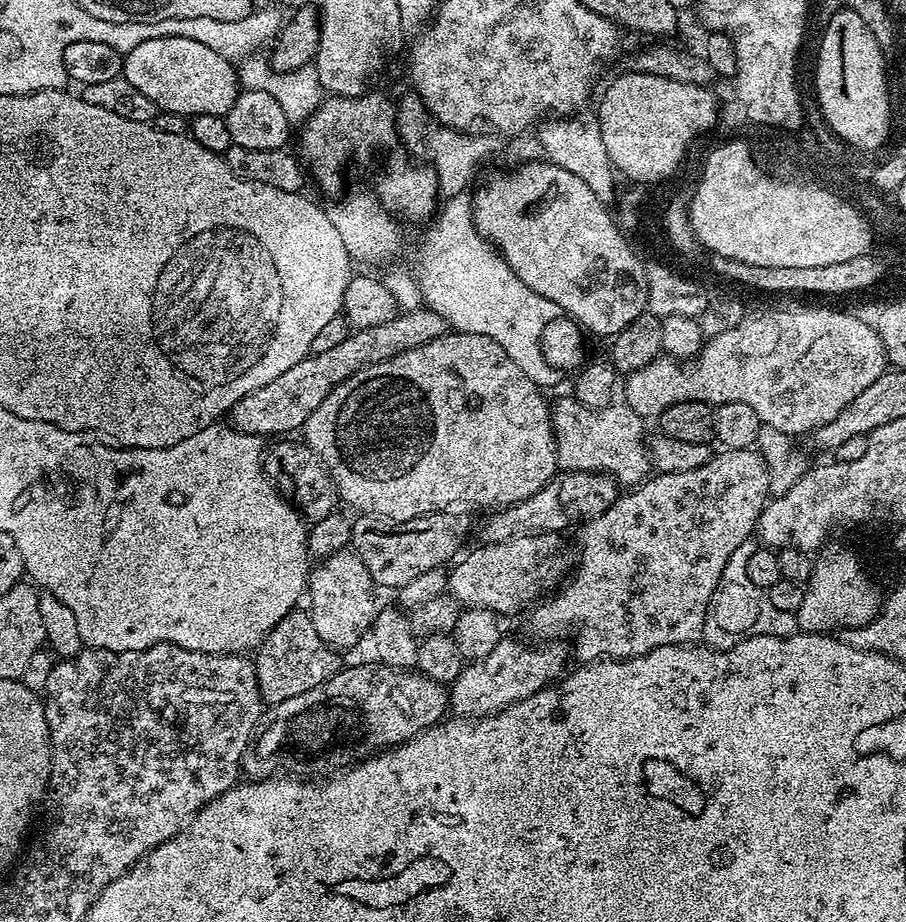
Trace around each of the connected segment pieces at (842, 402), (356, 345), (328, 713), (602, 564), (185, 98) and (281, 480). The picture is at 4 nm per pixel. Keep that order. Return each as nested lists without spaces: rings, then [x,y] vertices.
[[[796,308],[793,312],[760,312],[757,316],[748,314],[733,329],[705,339],[700,355],[695,357],[695,364],[696,368],[688,368],[692,366],[689,366],[685,361],[677,360],[674,356],[661,354],[646,366],[642,366],[642,370],[631,373],[627,377],[628,385],[625,388],[623,385],[622,388],[623,399],[639,416],[645,418],[651,418],[651,416],[652,418],[659,418],[670,406],[687,400],[701,400],[713,406],[725,404],[726,402],[746,402],[746,405],[758,414],[762,424],[769,424],[774,426],[774,430],[782,430],[788,436],[799,438],[803,432],[812,434],[815,433],[816,429],[826,426],[826,422],[834,422],[834,418],[838,418],[838,414],[842,414],[842,410],[846,410],[846,406],[850,406],[850,402],[854,402],[854,398],[858,398],[858,394],[862,394],[862,390],[866,390],[866,386],[878,382],[878,378],[889,367],[888,355],[882,344],[882,338],[876,333],[875,327],[869,321],[867,324],[866,321],[859,320],[858,317],[851,316],[848,312],[835,312],[832,308]]]
[[[421,306],[419,308],[397,314],[390,322],[369,328],[357,328],[349,331],[348,337],[338,346],[326,350],[323,354],[309,354],[298,366],[290,366],[283,374],[278,374],[274,382],[266,382],[266,386],[258,386],[250,394],[243,396],[232,407],[230,413],[231,427],[240,432],[254,434],[261,438],[280,438],[285,434],[292,434],[295,430],[303,429],[306,418],[322,406],[322,400],[337,384],[350,378],[364,368],[374,366],[378,362],[386,362],[406,350],[414,350],[434,338],[443,336],[449,331],[450,325],[442,314],[433,308]]]
[[[379,662],[371,663],[356,664],[353,668],[341,667],[330,679],[322,682],[322,686],[314,686],[314,690],[306,690],[306,694],[298,694],[298,698],[286,698],[286,702],[275,705],[271,709],[272,721],[269,724],[267,721],[259,729],[250,755],[243,761],[243,771],[252,778],[267,778],[277,773],[291,774],[296,778],[332,774],[381,750],[415,740],[421,732],[445,719],[450,708],[450,692],[445,685],[426,678],[416,670],[387,668]]]
[[[751,448],[734,450],[733,452],[724,450],[713,455],[712,460],[706,462],[706,466],[702,466],[698,470],[661,472],[627,492],[630,493],[626,496],[621,495],[614,506],[610,506],[610,510],[606,510],[606,514],[598,514],[594,519],[579,525],[580,565],[577,568],[575,565],[574,575],[555,595],[537,603],[530,612],[530,615],[532,615],[532,632],[534,635],[540,636],[536,638],[544,642],[552,642],[563,637],[560,636],[563,632],[569,632],[576,639],[574,656],[577,656],[580,662],[595,662],[605,658],[610,660],[632,660],[636,656],[650,654],[650,650],[661,648],[662,646],[674,646],[675,644],[692,646],[703,637],[704,623],[708,617],[708,609],[713,607],[716,587],[722,578],[722,570],[726,570],[726,562],[730,558],[730,554],[734,554],[734,550],[738,550],[738,546],[742,546],[742,542],[746,542],[757,531],[764,505],[770,499],[770,469],[764,463],[764,458],[759,451]]]
[[[150,38],[150,42],[142,42],[142,46],[134,46],[124,57],[124,80],[130,82],[137,90],[142,90],[150,102],[160,112],[178,114],[191,118],[198,114],[218,114],[227,117],[230,106],[234,106],[236,96],[242,90],[240,77],[233,61],[222,58],[218,50],[210,50],[210,46],[202,46],[202,42],[193,42],[191,38]]]
[[[280,438],[275,441],[276,444],[267,449],[266,459],[264,461],[264,471],[268,473],[269,480],[276,485],[276,491],[291,502],[298,509],[305,521],[315,522],[326,518],[331,512],[337,511],[338,493],[336,484],[332,481],[332,475],[328,468],[314,454],[314,450],[296,438]]]

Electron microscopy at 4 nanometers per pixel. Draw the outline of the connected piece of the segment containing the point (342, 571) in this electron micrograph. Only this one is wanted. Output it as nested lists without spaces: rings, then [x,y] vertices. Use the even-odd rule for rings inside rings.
[[[351,550],[323,557],[319,564],[320,568],[311,569],[306,585],[307,599],[312,599],[310,615],[314,630],[318,630],[318,638],[322,638],[322,642],[331,648],[352,648],[363,636],[365,639],[369,635],[372,625],[376,623],[378,585],[370,570],[366,570],[362,558]]]

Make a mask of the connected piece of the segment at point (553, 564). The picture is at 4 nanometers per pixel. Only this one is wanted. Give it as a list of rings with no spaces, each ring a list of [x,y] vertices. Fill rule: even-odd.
[[[538,532],[535,536],[515,536],[512,540],[497,544],[483,543],[479,546],[480,548],[474,549],[473,552],[465,551],[451,565],[448,572],[447,591],[464,608],[488,608],[491,612],[501,614],[520,612],[523,608],[525,610],[531,609],[541,598],[547,597],[553,590],[559,589],[562,581],[569,575],[568,544],[563,540],[564,538],[558,532]]]

